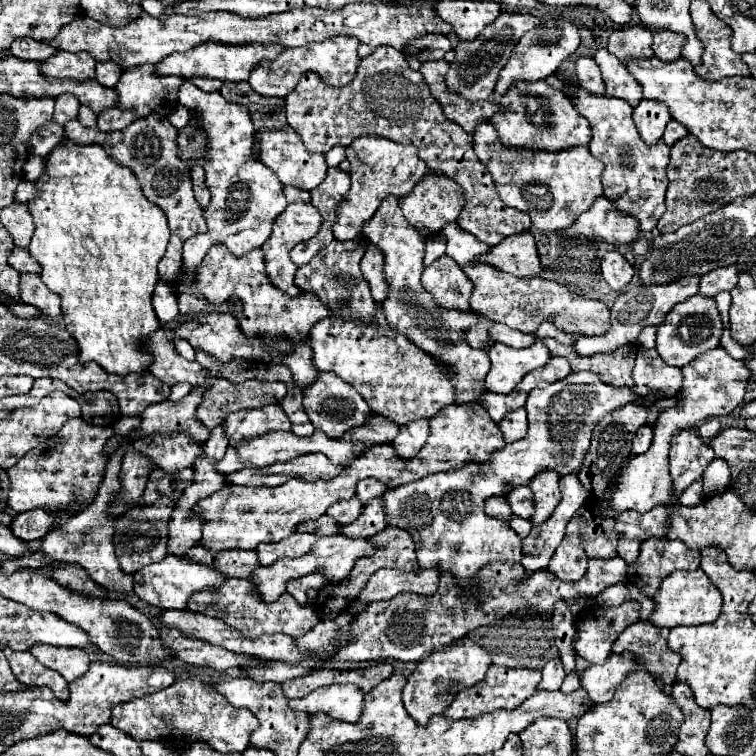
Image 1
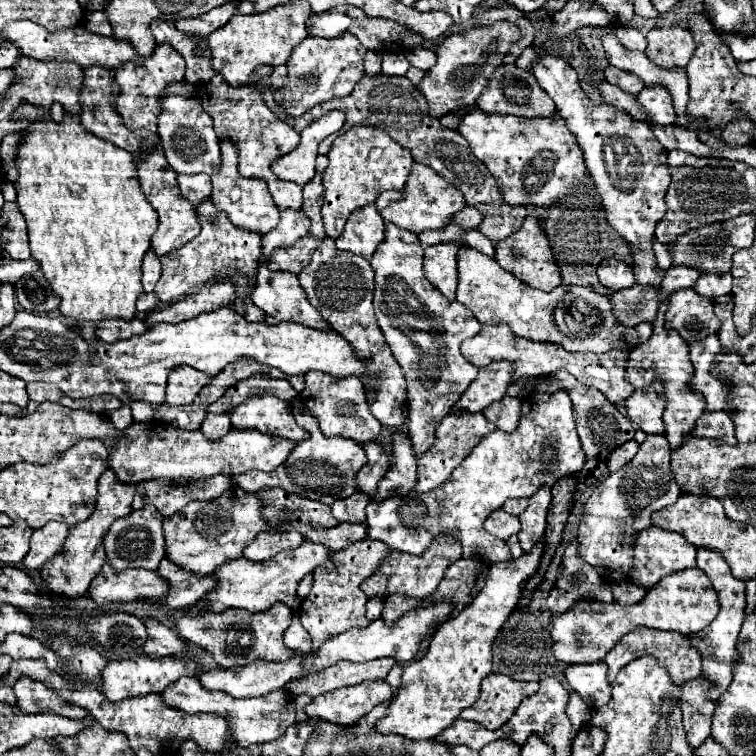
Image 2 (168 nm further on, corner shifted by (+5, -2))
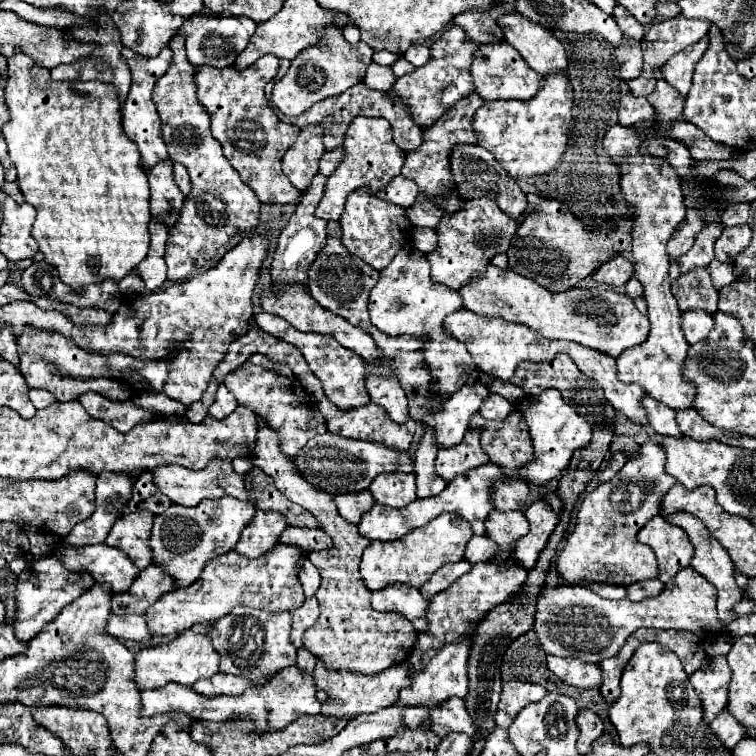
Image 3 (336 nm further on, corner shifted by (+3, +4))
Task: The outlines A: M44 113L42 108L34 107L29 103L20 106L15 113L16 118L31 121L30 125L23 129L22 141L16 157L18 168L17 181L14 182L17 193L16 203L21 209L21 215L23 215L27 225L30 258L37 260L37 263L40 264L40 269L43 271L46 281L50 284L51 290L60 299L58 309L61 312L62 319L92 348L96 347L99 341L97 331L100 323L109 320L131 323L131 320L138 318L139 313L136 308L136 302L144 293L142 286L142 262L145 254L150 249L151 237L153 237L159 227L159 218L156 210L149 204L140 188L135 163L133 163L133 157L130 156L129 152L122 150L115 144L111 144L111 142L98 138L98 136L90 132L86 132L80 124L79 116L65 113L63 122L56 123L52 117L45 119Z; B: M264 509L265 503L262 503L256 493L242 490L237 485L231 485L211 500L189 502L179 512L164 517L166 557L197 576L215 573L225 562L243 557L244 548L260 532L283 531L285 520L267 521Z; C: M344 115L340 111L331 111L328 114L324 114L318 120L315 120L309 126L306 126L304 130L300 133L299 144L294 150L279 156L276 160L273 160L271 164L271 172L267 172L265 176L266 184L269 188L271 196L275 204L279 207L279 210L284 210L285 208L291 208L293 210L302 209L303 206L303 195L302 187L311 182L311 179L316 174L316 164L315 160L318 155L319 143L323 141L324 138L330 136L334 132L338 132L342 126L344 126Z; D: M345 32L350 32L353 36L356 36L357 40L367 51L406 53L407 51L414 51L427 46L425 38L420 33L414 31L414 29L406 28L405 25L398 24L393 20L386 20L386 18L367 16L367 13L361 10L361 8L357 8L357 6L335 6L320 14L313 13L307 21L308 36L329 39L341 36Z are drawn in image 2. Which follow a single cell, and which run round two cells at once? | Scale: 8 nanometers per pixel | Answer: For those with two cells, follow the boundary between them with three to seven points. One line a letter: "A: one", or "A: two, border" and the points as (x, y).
A: one
B: one
C: two, border (272, 174), (279, 179), (290, 180), (302, 186)
D: one

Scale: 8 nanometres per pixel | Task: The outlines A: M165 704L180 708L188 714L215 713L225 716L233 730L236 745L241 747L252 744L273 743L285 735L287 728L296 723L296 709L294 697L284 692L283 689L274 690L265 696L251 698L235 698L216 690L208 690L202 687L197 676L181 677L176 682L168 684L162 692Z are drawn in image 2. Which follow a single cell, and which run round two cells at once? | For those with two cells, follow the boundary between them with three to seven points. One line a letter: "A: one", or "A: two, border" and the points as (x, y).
A: one

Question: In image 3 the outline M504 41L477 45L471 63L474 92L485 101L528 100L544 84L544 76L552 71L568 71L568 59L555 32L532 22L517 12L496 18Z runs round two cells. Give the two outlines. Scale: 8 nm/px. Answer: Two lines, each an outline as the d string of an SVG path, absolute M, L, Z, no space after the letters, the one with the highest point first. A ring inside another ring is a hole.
M517 12L496 18L504 42L513 46L535 73L546 76L552 71L568 71L568 59L555 32L532 22Z
M504 41L477 45L470 71L471 77L473 77L474 92L485 101L502 99L525 101L537 94L544 84L544 77L535 73L535 70L532 70L527 62L523 61L519 52Z

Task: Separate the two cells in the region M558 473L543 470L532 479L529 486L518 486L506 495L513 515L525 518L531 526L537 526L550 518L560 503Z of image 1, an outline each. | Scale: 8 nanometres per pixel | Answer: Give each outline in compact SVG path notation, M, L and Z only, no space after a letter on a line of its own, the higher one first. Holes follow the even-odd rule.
M543 470L529 484L534 498L534 515L527 518L531 526L537 526L550 518L556 506L560 503L558 473L555 470Z
M518 486L506 495L513 515L519 518L530 518L534 515L534 498L529 486Z

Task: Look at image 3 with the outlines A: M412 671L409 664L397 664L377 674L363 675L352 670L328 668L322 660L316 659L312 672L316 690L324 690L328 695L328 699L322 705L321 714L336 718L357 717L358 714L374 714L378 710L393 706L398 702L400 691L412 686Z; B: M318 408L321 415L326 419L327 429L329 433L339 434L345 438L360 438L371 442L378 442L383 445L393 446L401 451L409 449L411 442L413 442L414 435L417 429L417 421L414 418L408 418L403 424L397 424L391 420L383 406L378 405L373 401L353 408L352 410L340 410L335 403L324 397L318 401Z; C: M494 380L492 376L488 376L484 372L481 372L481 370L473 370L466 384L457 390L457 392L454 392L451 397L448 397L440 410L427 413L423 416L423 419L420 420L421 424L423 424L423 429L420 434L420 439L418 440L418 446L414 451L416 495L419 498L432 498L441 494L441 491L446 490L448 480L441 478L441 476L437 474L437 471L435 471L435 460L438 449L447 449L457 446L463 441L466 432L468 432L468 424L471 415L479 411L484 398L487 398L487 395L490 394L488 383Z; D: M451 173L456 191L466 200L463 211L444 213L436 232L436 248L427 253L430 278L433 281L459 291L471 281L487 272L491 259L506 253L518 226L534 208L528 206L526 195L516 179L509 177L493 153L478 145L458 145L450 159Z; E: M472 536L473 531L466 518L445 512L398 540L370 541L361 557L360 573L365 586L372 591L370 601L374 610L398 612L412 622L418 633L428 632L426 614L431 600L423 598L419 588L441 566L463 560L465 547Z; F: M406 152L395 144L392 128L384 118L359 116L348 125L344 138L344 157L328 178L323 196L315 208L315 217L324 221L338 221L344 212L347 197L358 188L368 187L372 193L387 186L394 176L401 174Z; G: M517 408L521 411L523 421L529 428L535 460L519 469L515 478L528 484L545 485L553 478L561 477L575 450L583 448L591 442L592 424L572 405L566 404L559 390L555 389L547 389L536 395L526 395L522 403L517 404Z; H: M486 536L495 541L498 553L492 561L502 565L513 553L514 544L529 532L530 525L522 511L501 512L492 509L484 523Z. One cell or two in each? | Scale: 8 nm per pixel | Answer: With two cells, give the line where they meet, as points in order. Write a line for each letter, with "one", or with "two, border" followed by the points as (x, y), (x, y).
A: one
B: one
C: two, border (423, 425), (427, 425), (433, 431), (433, 440), (437, 449)
D: two, border (466, 201), (486, 195), (502, 211), (513, 218), (518, 217), (527, 205)
E: two, border (418, 588), (406, 583), (396, 582), (372, 591)
F: one
G: one
H: one

